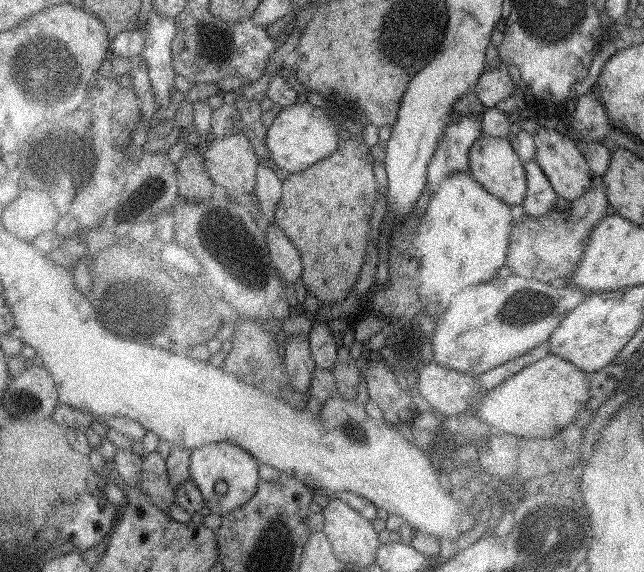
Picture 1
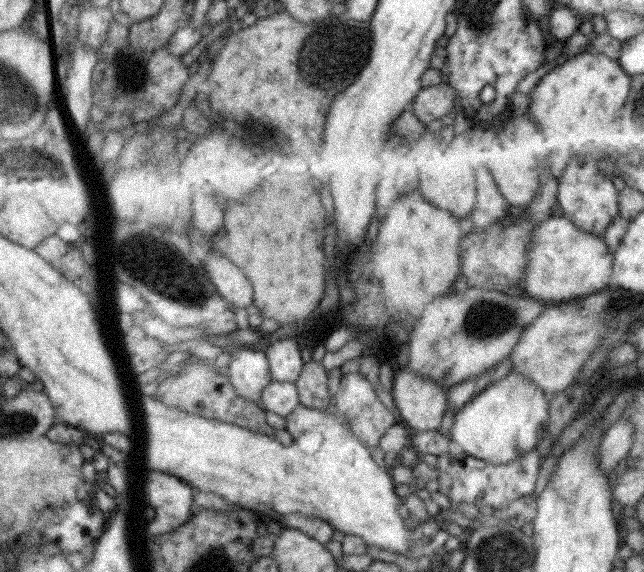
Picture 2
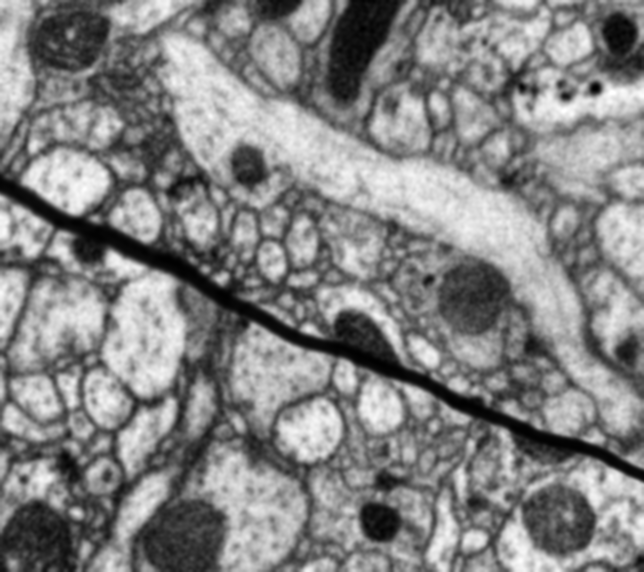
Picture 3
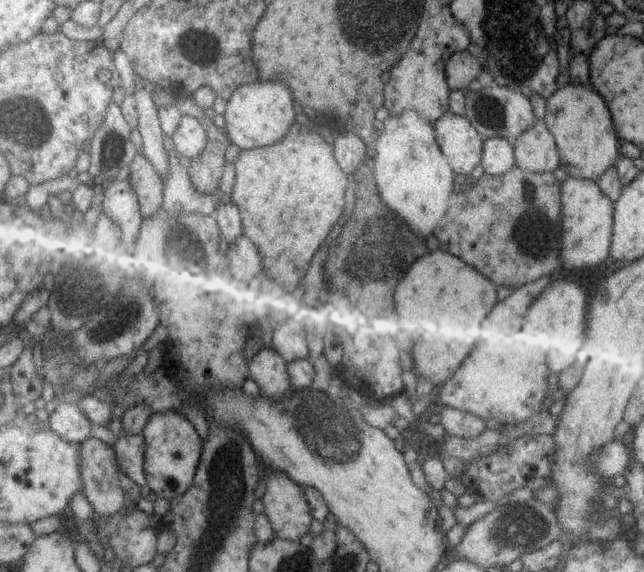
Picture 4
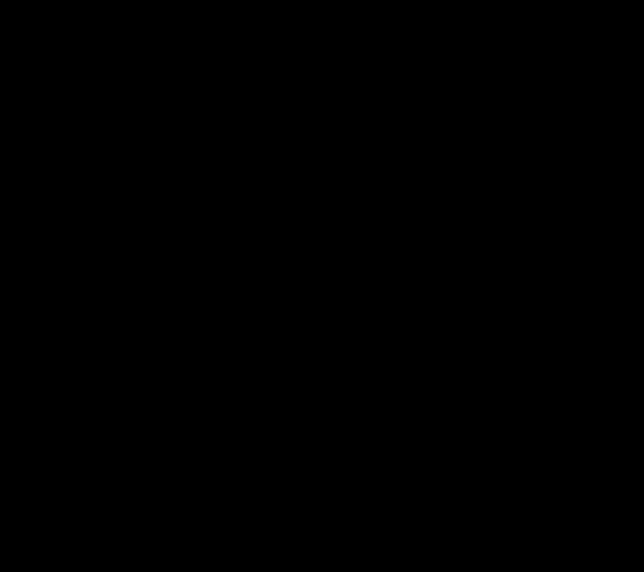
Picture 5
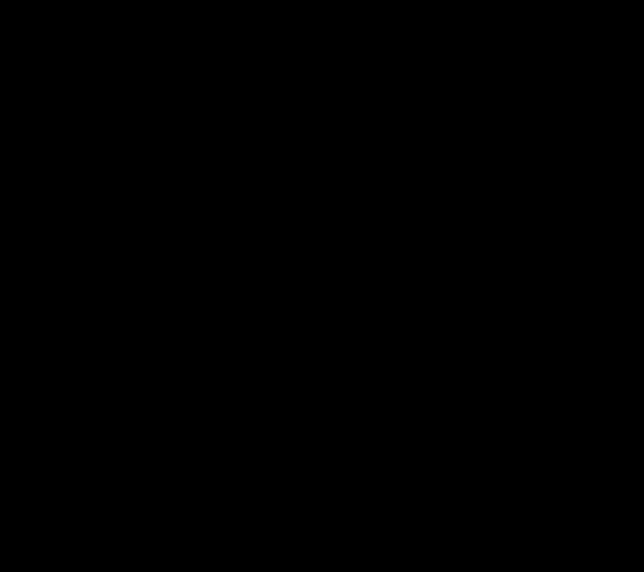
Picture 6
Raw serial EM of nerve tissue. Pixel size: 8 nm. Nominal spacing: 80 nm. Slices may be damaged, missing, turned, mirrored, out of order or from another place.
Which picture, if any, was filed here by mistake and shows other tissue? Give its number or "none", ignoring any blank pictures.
none

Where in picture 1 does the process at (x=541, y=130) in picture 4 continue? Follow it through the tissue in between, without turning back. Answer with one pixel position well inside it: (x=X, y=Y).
(x=567, y=171)

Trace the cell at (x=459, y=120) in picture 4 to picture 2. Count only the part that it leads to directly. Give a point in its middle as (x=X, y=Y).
(x=446, y=180)

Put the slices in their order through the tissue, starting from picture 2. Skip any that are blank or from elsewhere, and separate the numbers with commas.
2, 1, 3, 4

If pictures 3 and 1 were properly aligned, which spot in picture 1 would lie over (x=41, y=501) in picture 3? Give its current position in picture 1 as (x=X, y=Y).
(x=545, y=63)

